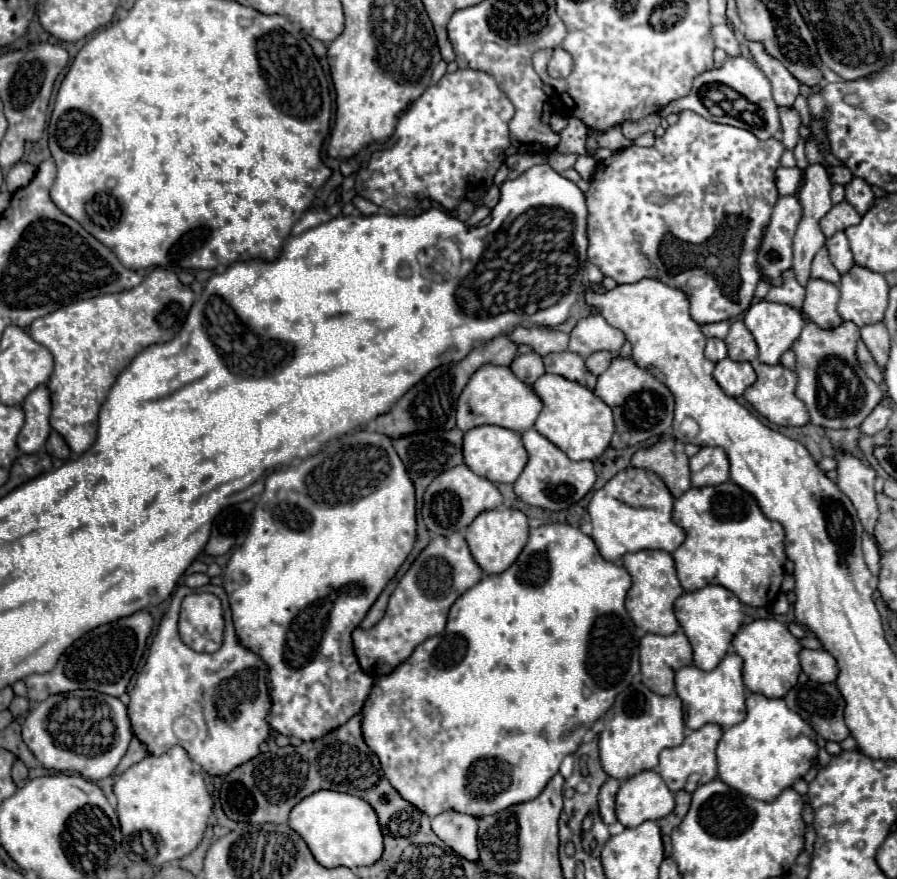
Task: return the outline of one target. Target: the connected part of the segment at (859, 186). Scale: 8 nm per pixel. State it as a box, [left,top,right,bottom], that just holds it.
[845,178,875,214]

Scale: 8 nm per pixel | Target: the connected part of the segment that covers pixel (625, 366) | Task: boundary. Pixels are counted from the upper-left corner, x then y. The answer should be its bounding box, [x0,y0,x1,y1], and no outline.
[593,356,675,448]

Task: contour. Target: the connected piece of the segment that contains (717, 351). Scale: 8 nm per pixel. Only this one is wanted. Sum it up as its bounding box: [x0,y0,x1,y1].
[705,338,727,362]

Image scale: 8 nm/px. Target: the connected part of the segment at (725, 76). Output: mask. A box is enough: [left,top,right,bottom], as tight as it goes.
[659,56,779,140]

